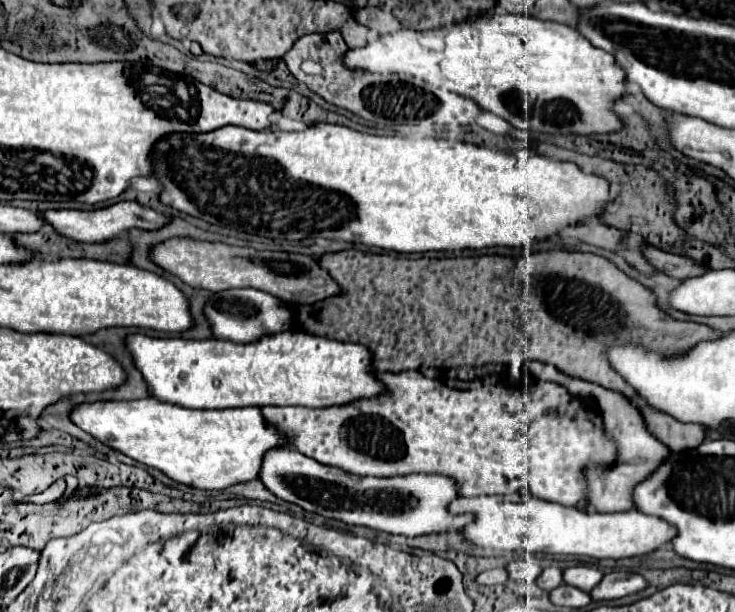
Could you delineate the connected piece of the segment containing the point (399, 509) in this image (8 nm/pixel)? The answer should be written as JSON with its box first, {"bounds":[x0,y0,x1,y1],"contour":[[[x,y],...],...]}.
{"bounds":[260,447,474,537],"contour":[[[280,447],[278,451],[266,453],[260,481],[276,497],[296,503],[310,513],[318,513],[348,525],[364,525],[392,535],[420,537],[450,531],[460,533],[468,523],[474,521],[474,515],[470,513],[454,515],[448,511],[448,505],[458,499],[460,493],[456,479],[444,475],[410,473],[404,477],[352,477],[350,473],[322,465],[292,447]]]}

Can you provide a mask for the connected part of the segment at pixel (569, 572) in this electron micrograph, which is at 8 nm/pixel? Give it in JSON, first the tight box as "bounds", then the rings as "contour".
{"bounds":[562,565,602,593],"contour":[[[578,565],[578,567],[568,567],[562,571],[562,579],[564,583],[572,585],[572,587],[578,587],[586,593],[590,593],[602,579],[602,573],[594,567],[588,567],[588,565]]]}

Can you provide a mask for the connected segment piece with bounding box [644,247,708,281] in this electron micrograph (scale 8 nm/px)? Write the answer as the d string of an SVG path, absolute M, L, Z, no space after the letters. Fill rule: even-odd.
M646 247L644 249L646 259L662 273L674 277L674 279L688 279L688 277L698 277L702 273L706 273L706 265L692 261L690 257L682 257L682 255L674 255L674 253L666 253L662 249L656 247Z

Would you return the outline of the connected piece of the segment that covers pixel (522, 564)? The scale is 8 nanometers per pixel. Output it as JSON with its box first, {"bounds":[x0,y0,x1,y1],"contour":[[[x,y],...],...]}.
{"bounds":[506,553,542,583],"contour":[[[526,553],[524,557],[520,557],[520,559],[512,561],[512,563],[508,563],[506,571],[508,571],[508,577],[510,577],[512,581],[532,583],[532,581],[538,579],[542,567],[538,565],[538,559],[534,559],[530,553]]]}

